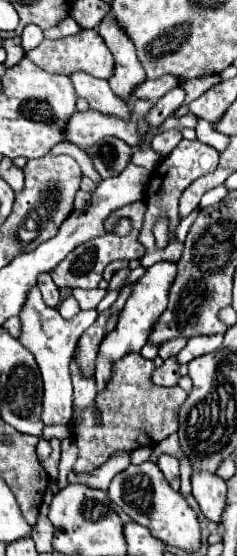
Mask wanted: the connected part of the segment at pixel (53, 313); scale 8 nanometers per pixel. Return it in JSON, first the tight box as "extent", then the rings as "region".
{"extent":[19,285,98,424],"region":[[[35,285],[28,293],[26,302],[19,314],[22,324],[20,342],[34,354],[42,380],[44,380],[44,398],[42,398],[42,422],[50,424],[68,424],[72,408],[72,380],[68,364],[74,356],[74,348],[82,332],[98,318],[96,310],[78,312],[74,318],[64,320],[57,308],[46,306],[41,293]]]}

